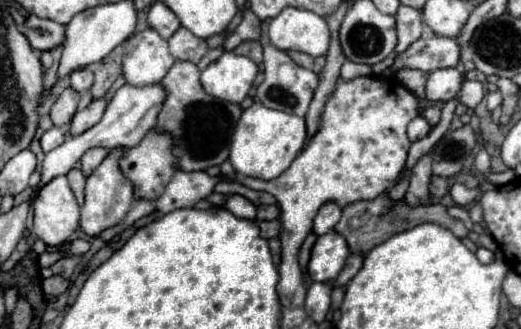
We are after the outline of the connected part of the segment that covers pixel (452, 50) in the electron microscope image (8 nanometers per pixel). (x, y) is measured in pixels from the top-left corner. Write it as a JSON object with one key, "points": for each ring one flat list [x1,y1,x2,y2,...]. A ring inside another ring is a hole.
{"points":[[445,36,419,38,403,54,395,56,393,70,419,68,423,72,433,72,437,68,457,66,459,60,461,60,461,48,453,38]]}

